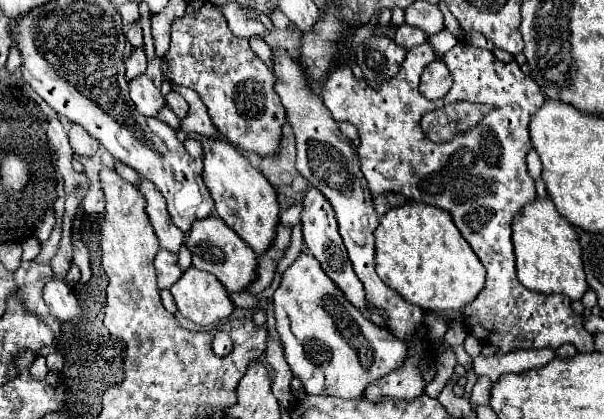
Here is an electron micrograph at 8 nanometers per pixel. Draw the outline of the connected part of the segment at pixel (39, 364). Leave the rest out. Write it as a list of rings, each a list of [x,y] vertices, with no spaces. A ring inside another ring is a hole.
[[[38,355],[38,357],[36,357],[36,361],[34,361],[34,365],[30,367],[30,373],[32,373],[32,377],[34,377],[34,379],[42,379],[42,377],[46,377],[46,373],[48,373],[46,357]]]

